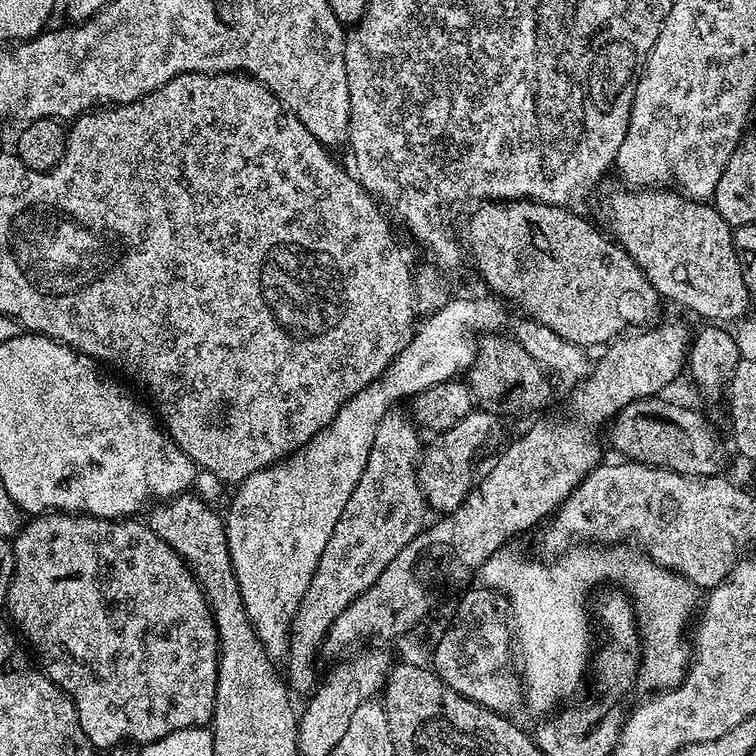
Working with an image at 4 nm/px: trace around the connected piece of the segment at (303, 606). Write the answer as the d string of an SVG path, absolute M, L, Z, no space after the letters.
M400 410L389 411L388 415L382 418L378 434L374 434L366 470L362 470L362 478L358 478L358 486L354 494L350 494L350 502L346 502L346 510L342 510L342 518L338 518L334 534L330 534L330 542L326 542L326 550L322 550L322 558L310 578L310 586L294 614L292 627L288 629L287 679L293 689L301 688L305 694L311 693L317 683L316 652L318 656L324 640L328 637L330 626L367 588L374 586L378 574L382 574L382 570L386 570L386 566L394 562L398 550L405 548L426 527L426 501L420 483L416 481L417 460L422 452L419 436L421 433L407 415L404 417L396 411Z

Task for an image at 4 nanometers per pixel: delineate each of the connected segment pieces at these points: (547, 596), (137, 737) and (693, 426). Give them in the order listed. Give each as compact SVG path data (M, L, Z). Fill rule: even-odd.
M572 546L557 559L560 560L557 564L539 564L536 560L523 560L520 556L507 556L506 553L504 550L495 552L485 562L482 569L483 575L485 574L483 583L489 588L495 588L508 600L514 640L518 645L519 655L520 652L524 655L522 696L534 711L551 713L567 701L564 700L567 696L572 696L579 690L580 683L584 680L584 671L587 668L589 671L590 657L594 652L592 632L588 629L590 593L601 586L615 586L627 592L635 607L642 645L639 687L641 684L644 688L652 688L648 690L653 693L658 693L676 688L684 681L690 663L690 636L684 631L687 628L689 631L702 600L701 589L691 584L687 578L657 564L651 557L632 546Z
M45 512L43 514L36 514L31 517L32 520L23 525L20 531L16 533L14 539L11 541L12 557L14 558L14 570L12 571L12 581L8 583L8 602L6 611L12 615L11 623L18 629L19 635L32 643L31 651L37 652L40 655L38 660L39 667L42 669L45 676L50 677L59 688L72 699L72 705L76 708L78 714L78 722L82 726L82 730L88 736L88 743L92 745L93 749L100 750L100 748L108 748L111 744L116 744L119 740L133 740L136 746L143 746L145 744L153 744L156 740L161 740L169 736L171 732L177 732L183 728L194 728L197 726L204 726L212 719L212 707L216 704L216 671L220 665L220 643L216 637L216 623L212 617L212 611L208 608L208 603L204 597L204 592L198 586L198 582L192 576L192 570L185 564L183 558L175 552L166 542L162 542L162 538L158 538L158 534L154 534L148 529L147 523L141 522L136 518L121 518L118 520L103 520L100 516L86 516L83 514L73 514L71 512Z
M665 398L636 400L611 421L612 440L624 458L678 474L718 476L724 469L724 444L707 418L692 408L671 404Z

